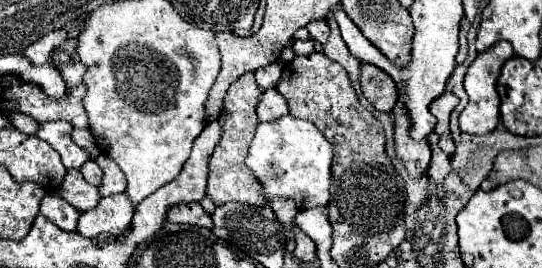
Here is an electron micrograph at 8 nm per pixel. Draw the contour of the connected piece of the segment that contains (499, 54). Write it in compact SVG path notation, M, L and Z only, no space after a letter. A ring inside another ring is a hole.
M500 40L500 42L496 42L496 46L490 46L490 50L480 52L476 56L476 60L468 66L468 72L466 72L466 78L464 78L464 90L470 98L470 102L464 108L464 112L460 114L460 130L468 132L468 134L486 134L486 132L492 132L498 126L500 96L496 92L496 80L500 76L500 70L504 66L504 62L512 56L514 56L512 44L506 42L506 40Z

